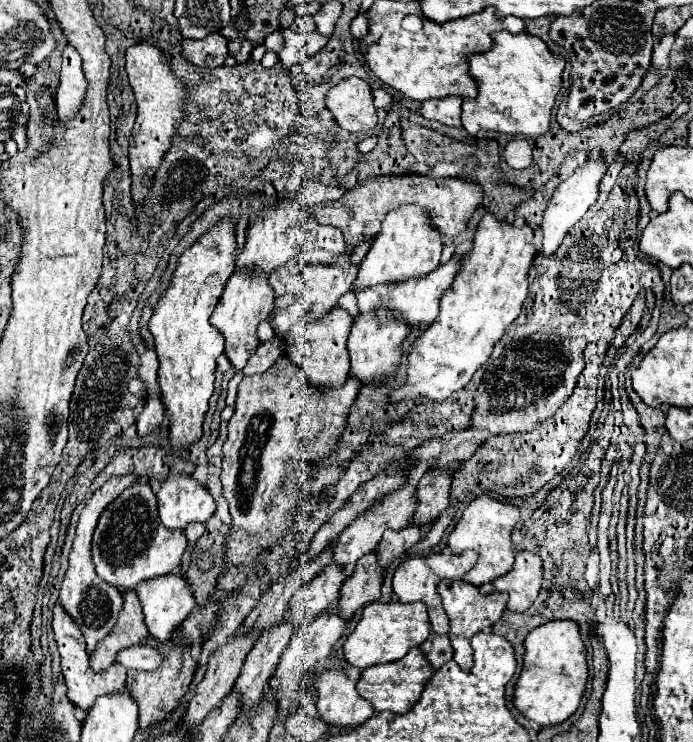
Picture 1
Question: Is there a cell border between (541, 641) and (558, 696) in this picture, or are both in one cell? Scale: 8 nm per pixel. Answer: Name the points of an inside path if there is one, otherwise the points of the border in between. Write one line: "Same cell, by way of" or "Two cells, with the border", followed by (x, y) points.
Same cell, by way of (550, 669)

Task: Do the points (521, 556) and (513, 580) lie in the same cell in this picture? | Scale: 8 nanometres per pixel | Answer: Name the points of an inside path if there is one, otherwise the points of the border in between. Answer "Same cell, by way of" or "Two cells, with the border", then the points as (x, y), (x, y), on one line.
Same cell, by way of (522, 568)

